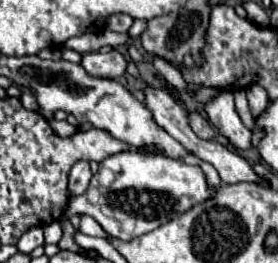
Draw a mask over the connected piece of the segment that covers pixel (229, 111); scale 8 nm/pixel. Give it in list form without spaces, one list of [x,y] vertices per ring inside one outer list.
[[[221,90],[217,96],[207,100],[203,104],[203,110],[205,110],[209,122],[225,138],[229,138],[229,142],[235,148],[249,148],[251,146],[251,130],[243,126],[239,114],[235,110],[233,94],[229,90]]]

